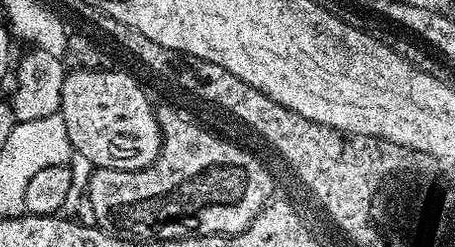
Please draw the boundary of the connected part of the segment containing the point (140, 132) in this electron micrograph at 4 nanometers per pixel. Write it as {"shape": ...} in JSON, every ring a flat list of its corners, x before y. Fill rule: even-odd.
{"shape":[[79,69,67,72,64,78,59,114,66,124,73,152,78,157,84,157,95,168,140,170,152,165,161,149,161,129,155,110,143,87,124,71]]}

